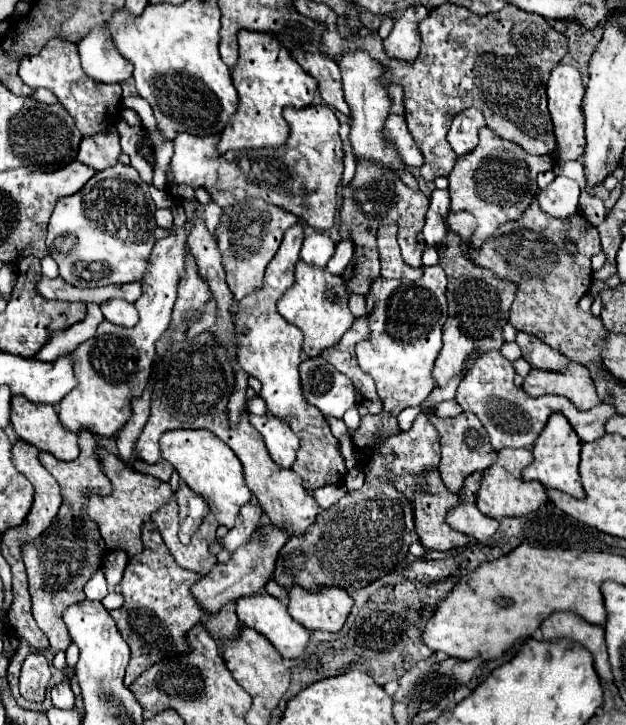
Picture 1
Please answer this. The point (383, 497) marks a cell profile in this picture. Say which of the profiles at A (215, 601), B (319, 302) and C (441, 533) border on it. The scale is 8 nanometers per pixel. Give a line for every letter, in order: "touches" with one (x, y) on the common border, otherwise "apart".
A: touches (277, 556)
B: apart
C: touches (409, 497)

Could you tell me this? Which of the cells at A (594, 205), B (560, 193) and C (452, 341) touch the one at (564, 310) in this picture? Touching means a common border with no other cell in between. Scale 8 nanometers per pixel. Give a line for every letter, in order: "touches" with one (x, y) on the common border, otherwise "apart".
A: touches (586, 220)
B: touches (550, 213)
C: touches (489, 269)

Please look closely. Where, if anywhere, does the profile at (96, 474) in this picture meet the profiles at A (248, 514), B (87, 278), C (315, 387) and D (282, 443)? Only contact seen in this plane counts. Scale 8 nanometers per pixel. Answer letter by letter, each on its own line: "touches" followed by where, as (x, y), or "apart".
A: apart
B: apart
C: apart
D: apart

